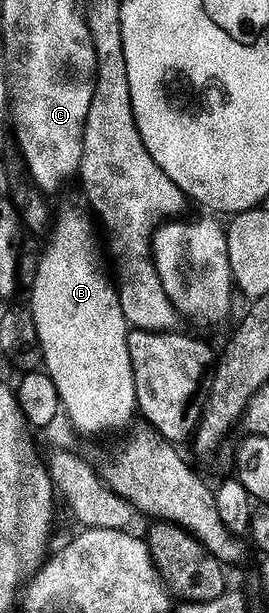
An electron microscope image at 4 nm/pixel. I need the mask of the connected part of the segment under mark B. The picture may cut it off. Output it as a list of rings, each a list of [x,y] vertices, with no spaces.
[[[65,204],[61,209],[56,209],[49,228],[53,228],[49,232],[49,241],[46,242],[45,249],[40,249],[37,273],[28,289],[27,309],[32,314],[35,330],[38,331],[44,371],[55,384],[64,415],[69,415],[70,422],[79,431],[97,436],[100,432],[113,432],[116,428],[123,427],[135,416],[136,384],[133,381],[131,356],[128,354],[128,334],[131,328],[125,323],[117,284],[107,271],[102,245],[101,248],[97,245],[97,236],[89,221],[90,213],[82,208],[77,204]]]

